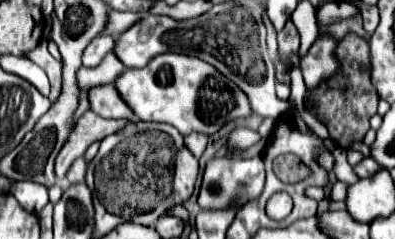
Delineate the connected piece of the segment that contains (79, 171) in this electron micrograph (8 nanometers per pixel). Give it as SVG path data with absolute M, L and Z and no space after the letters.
M85 158L75 160L75 162L73 162L73 166L71 166L71 170L67 172L67 180L69 180L69 184L79 184L79 182L85 182L85 168L87 168Z

